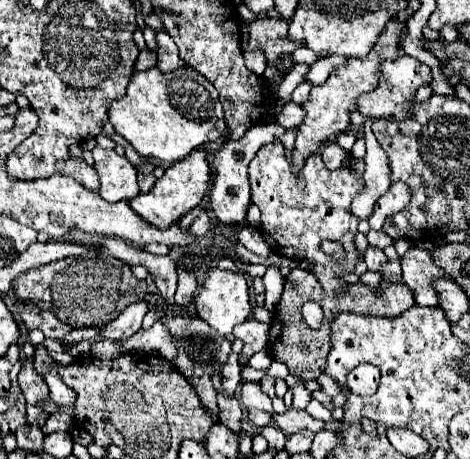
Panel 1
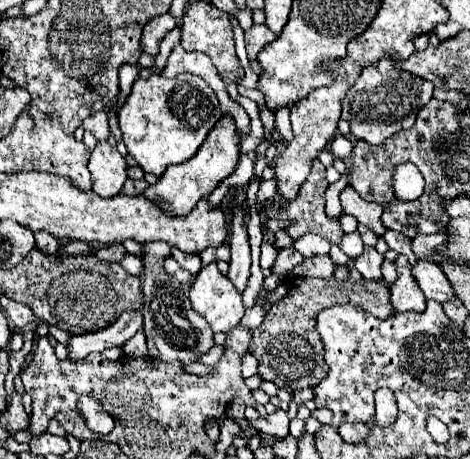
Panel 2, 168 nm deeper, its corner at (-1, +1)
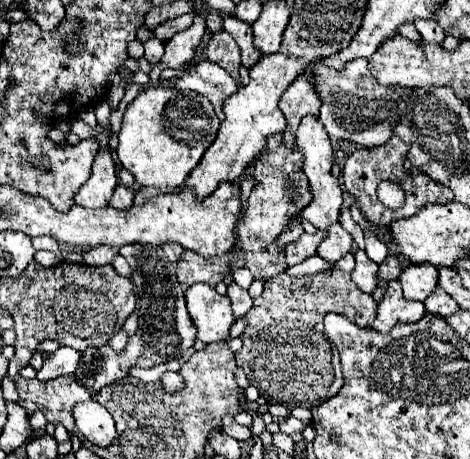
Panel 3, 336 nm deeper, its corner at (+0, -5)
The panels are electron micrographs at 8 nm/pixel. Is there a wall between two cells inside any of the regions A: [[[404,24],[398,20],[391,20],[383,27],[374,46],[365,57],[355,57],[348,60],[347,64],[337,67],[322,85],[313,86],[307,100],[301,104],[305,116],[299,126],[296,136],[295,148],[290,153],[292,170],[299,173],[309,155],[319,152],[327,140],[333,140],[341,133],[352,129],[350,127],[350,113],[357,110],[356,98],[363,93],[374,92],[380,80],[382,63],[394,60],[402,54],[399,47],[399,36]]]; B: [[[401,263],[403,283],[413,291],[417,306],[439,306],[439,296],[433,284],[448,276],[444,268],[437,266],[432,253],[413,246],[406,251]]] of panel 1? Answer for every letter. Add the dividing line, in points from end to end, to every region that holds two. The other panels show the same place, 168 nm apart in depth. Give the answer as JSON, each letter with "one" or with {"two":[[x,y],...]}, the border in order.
{"A":"one","B":"one"}

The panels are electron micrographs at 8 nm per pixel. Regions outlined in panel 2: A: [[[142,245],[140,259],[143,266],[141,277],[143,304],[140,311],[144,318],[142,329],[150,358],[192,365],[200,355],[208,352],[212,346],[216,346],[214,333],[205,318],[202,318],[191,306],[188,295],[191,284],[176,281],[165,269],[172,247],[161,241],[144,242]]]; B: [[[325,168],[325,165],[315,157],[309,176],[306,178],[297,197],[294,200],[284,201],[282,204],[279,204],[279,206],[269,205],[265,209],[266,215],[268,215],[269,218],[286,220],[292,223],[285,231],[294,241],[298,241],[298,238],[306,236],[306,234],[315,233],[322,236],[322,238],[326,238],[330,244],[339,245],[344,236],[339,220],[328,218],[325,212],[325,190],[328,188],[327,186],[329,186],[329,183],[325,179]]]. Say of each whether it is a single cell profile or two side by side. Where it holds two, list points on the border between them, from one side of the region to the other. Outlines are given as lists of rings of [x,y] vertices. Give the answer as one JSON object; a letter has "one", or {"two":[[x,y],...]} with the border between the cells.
{"A":"one","B":"one"}

